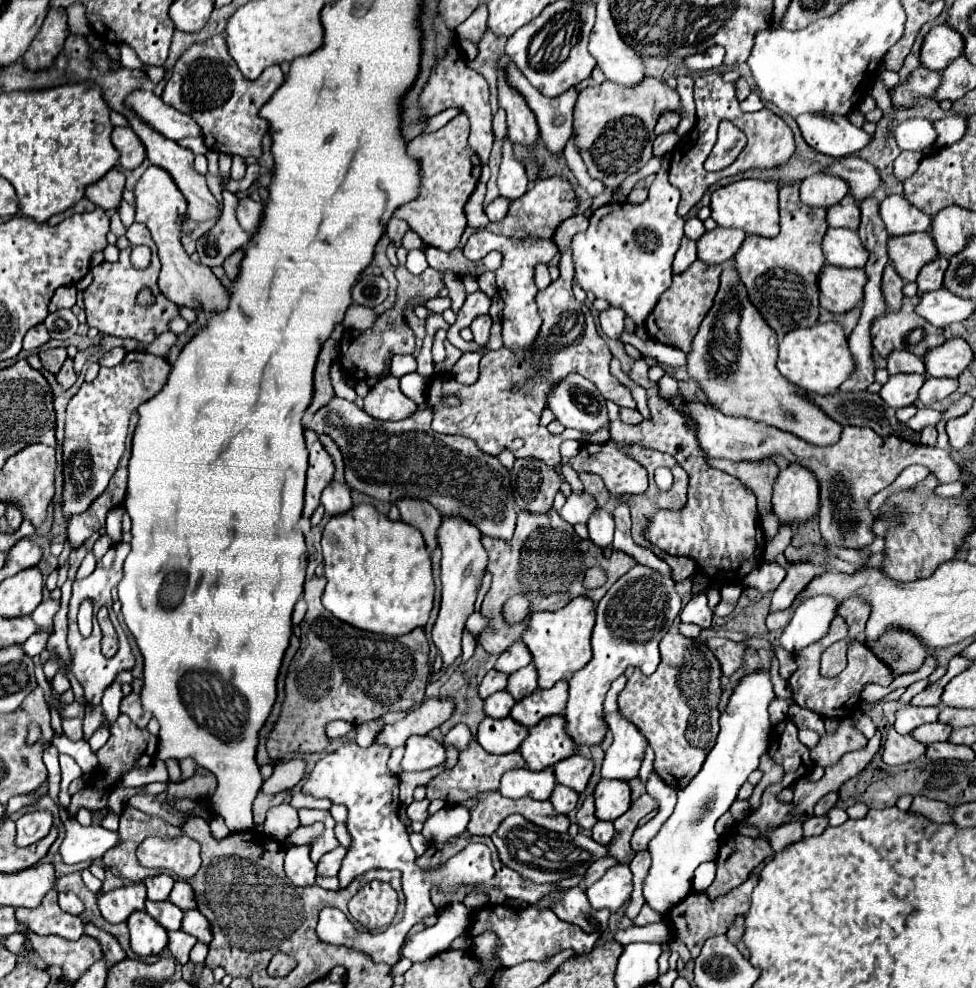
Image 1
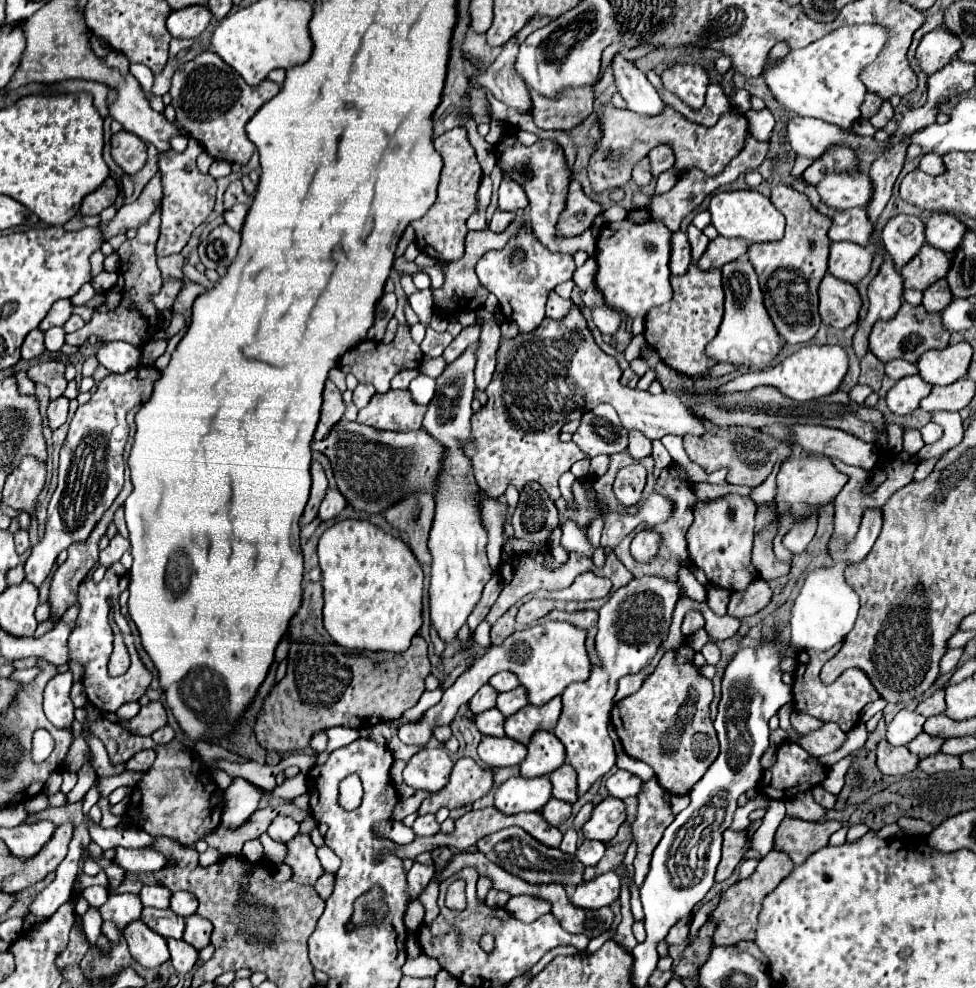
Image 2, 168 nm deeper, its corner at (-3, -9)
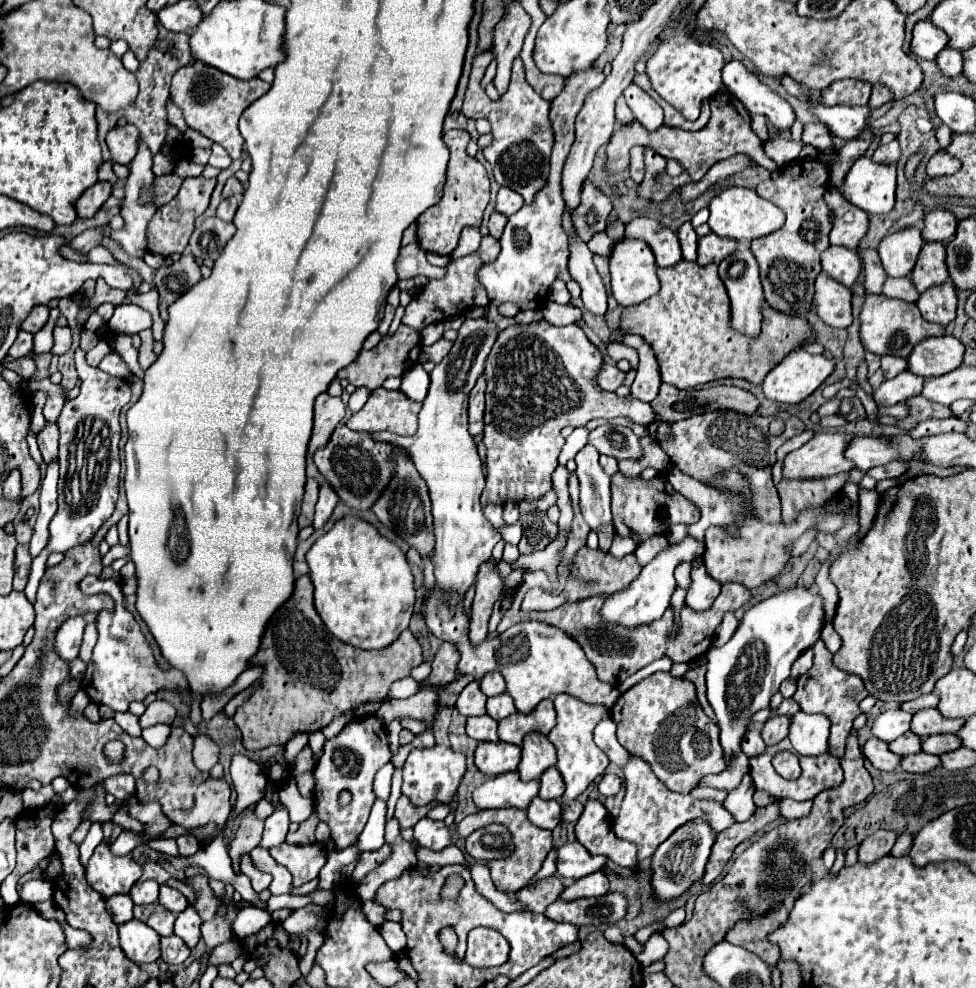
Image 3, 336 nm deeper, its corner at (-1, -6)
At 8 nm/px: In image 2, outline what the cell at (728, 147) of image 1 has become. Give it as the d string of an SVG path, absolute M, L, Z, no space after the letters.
M604 106L602 114L598 114L598 120L602 124L602 142L598 142L598 148L592 154L588 166L588 178L596 192L606 192L624 186L630 180L634 164L658 144L672 146L676 154L676 168L680 172L698 168L704 170L704 174L708 176L716 176L720 174L720 170L726 168L726 162L730 162L744 148L744 142L748 138L748 120L734 106L726 114L722 114L722 118L712 128L688 122L670 106L666 106L664 112L654 118L634 114L632 110Z

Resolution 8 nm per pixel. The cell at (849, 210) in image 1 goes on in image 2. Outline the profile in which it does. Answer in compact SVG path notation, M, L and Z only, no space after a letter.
M818 194L810 196L812 204L826 216L832 218L832 226L828 230L828 238L832 242L854 242L860 246L868 246L870 236L872 236L872 222L866 216L864 208L850 208L850 210L834 210L826 206Z

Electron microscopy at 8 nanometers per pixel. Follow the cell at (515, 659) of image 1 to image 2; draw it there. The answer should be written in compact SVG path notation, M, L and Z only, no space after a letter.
M498 672L490 678L490 686L496 690L496 692L508 692L508 690L514 690L518 686L518 678L512 674L512 672Z

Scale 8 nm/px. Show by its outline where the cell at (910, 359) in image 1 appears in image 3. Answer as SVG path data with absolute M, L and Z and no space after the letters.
M884 355L880 369L884 371L886 379L894 379L898 373L908 369L908 361L902 357L896 357L896 355Z

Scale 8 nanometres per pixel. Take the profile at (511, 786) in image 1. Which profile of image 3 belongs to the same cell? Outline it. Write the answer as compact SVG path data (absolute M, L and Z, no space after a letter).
M512 771L488 779L480 787L476 787L472 799L478 805L478 809L502 809L502 807L526 809L530 801L538 797L538 791L540 791L540 781L524 783L518 771Z

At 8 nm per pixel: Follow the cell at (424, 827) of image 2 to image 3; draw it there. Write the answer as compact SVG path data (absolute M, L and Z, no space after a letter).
M420 819L414 825L414 837L422 847L428 847L432 851L440 851L448 847L450 841L450 829L444 825L444 821L434 821L434 819Z

